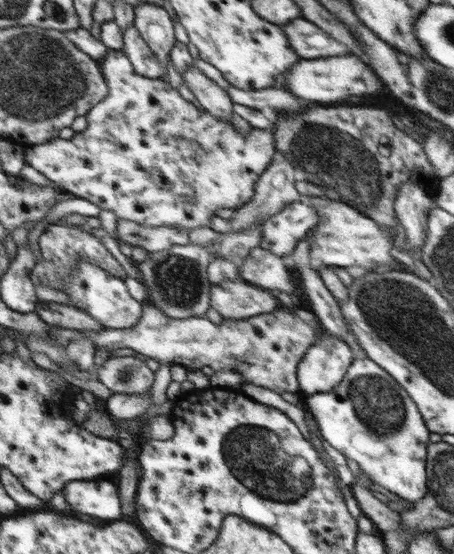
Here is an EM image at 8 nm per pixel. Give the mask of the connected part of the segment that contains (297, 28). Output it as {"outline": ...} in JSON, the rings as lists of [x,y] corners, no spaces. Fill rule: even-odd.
{"outline":[[[304,17],[286,22],[282,28],[298,57],[316,59],[316,57],[336,57],[348,53],[348,47],[334,41],[330,35],[326,35],[322,29],[318,29],[314,23],[306,21]]]}

